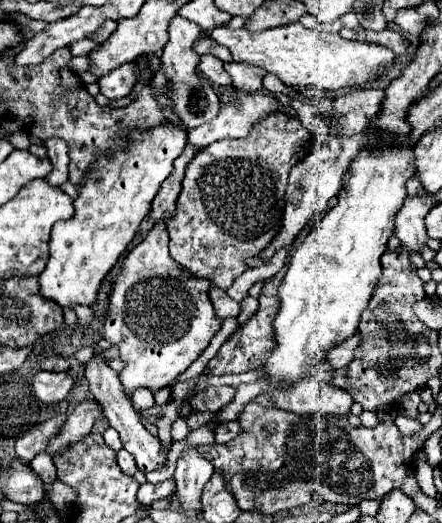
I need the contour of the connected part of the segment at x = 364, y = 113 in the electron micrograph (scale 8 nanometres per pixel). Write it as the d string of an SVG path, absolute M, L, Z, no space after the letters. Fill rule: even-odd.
M365 88L353 90L335 98L335 116L339 126L345 130L345 136L359 134L379 116L385 100L385 90Z

